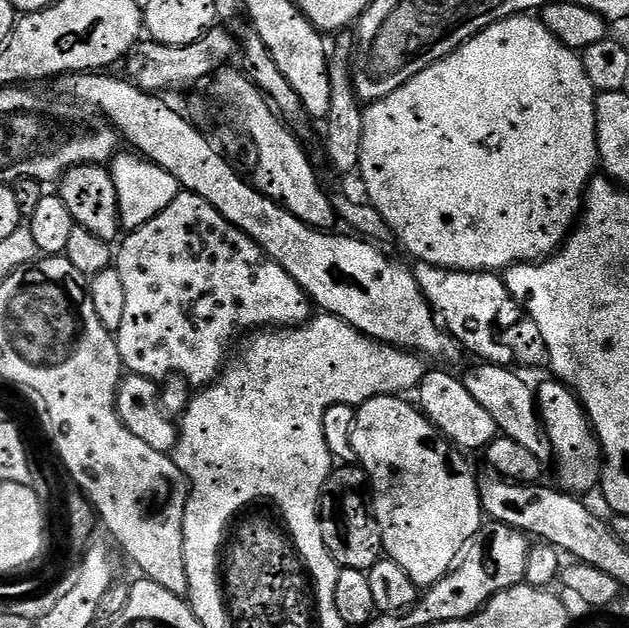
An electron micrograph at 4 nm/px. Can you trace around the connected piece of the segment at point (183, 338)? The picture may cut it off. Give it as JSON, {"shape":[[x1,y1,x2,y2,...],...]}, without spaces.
{"shape":[[180,192,173,200,173,204,169,204,169,208,157,212,157,216,153,216,153,220,149,220,149,224,145,224,139,230,130,231,126,237,122,239,123,247,120,250,118,247,113,266,119,271,121,285,125,288,125,316,122,318,121,328,117,332,117,341,119,355,127,374,136,374,156,380,164,380,163,378,171,378,174,374,180,374,189,385,195,386,194,388,210,386,228,365,227,353,231,350,231,341,238,334,246,335,248,332,255,332,260,328,301,326,312,317,313,303,297,284,297,280,293,280,293,276,289,276,289,272,285,272,285,268,281,268,281,264,272,260,249,235,238,230,233,224,229,224,229,220,225,220,225,216,221,216,221,212,217,212,217,208,213,208,213,204,201,200,201,196]]}

